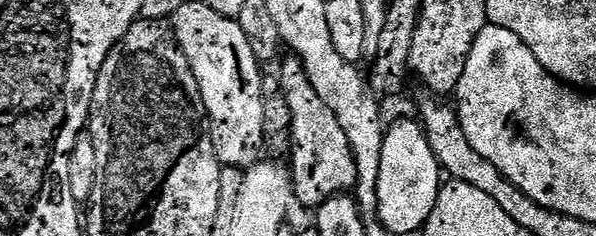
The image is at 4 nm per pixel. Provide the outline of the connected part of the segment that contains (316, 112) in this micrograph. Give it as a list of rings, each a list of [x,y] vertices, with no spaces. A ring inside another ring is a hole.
[[[288,57],[282,63],[278,70],[280,89],[288,100],[292,114],[292,193],[297,204],[318,209],[328,199],[351,192],[356,185],[358,169],[354,165],[350,141],[346,141],[346,133],[342,133],[342,125],[338,125],[338,117],[334,117],[330,105],[314,93],[314,85],[310,85],[299,59]]]

